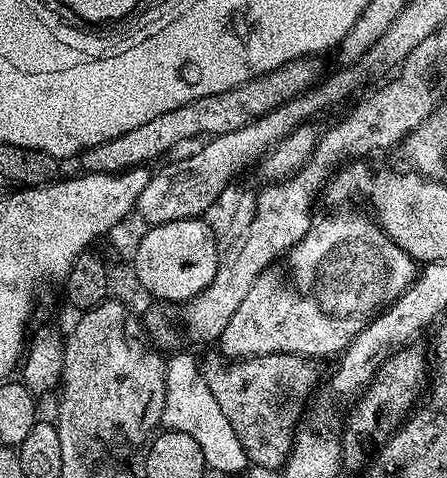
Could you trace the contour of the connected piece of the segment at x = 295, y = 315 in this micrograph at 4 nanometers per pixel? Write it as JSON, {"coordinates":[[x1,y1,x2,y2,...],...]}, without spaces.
{"coordinates":[[341,210,338,216,319,219,303,239,287,253,289,259,289,280,284,284,273,270,266,270,256,278,251,290,231,316,227,328,219,339,220,355,226,358,252,358,271,354,291,354,292,356,336,357,345,351,358,334,368,326,380,312,394,304,407,290,407,286,418,275,418,265,398,244,389,237,368,215]]}

